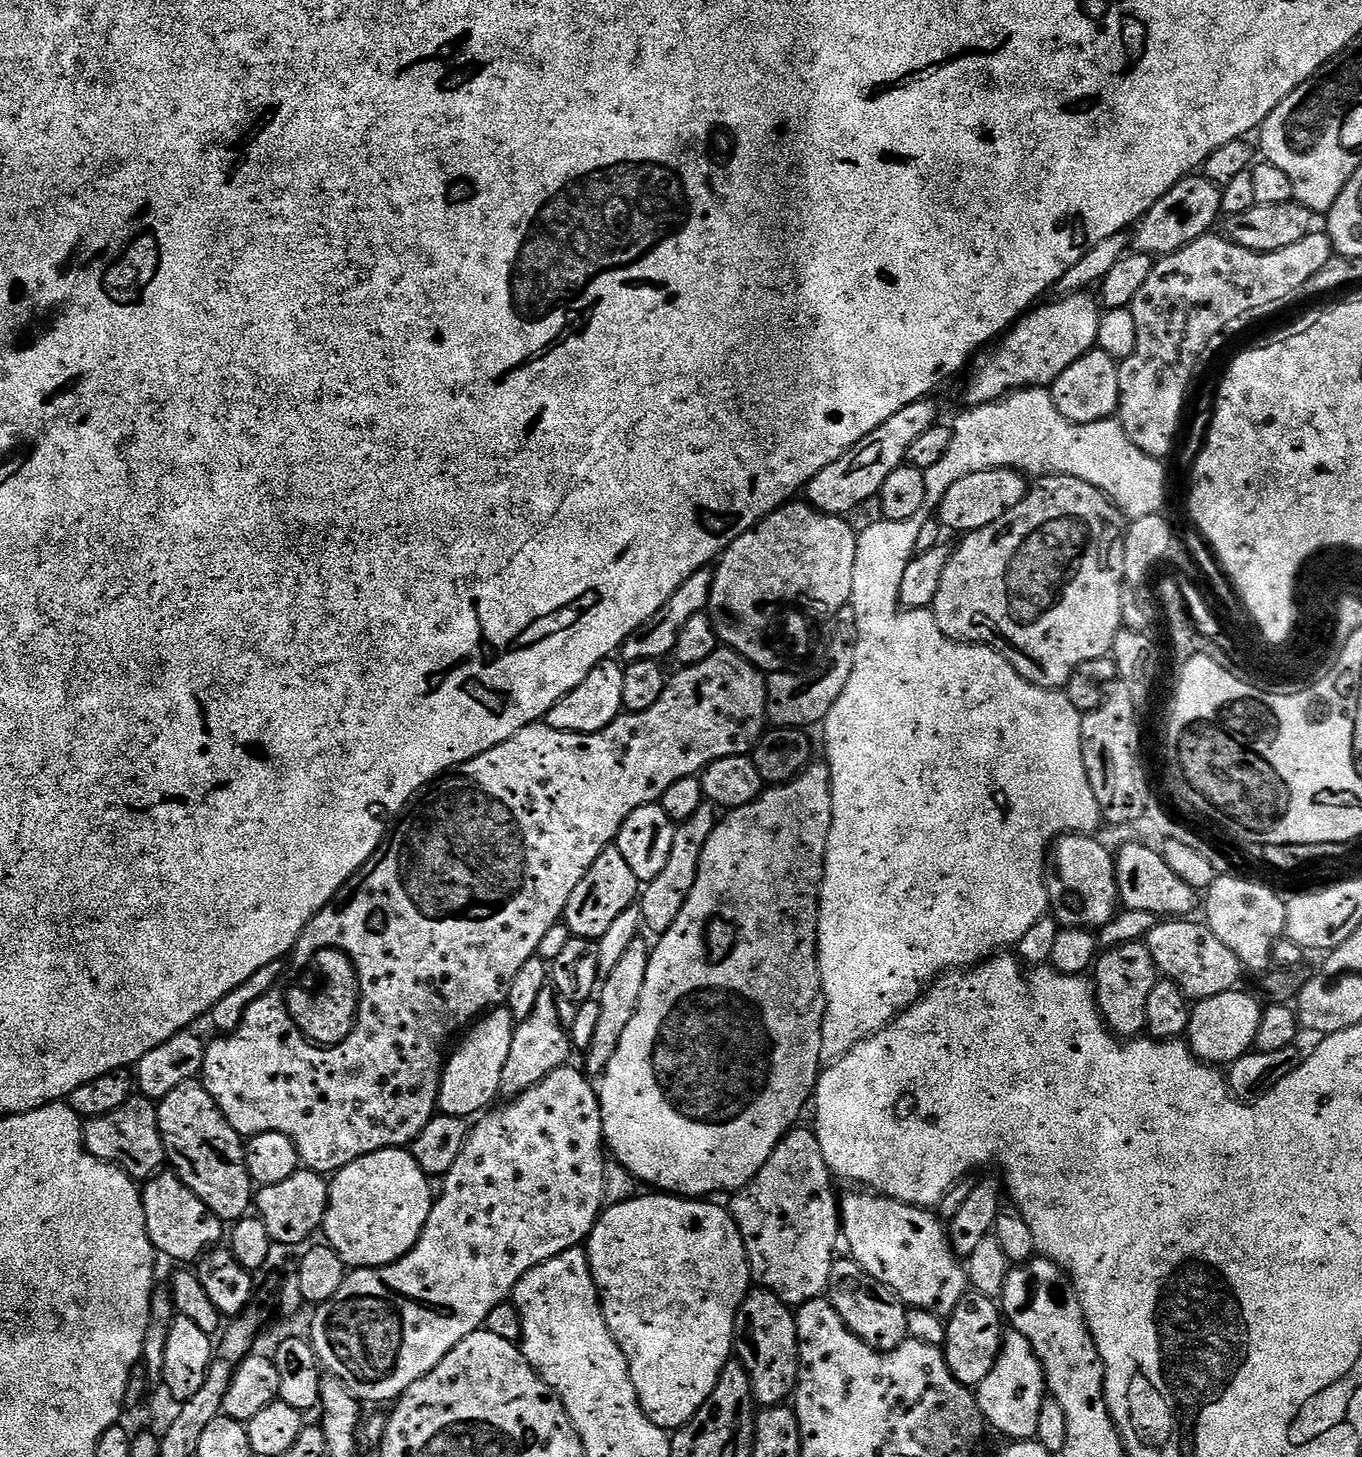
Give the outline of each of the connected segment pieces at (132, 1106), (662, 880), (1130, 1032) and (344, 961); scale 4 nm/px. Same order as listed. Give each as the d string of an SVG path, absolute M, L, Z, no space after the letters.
M134 1094L118 1110L87 1121L84 1124L84 1149L107 1164L119 1164L137 1182L156 1175L166 1164L156 1104L146 1096Z
M704 803L690 818L679 821L674 834L674 846L670 850L670 859L658 878L643 885L638 897L640 919L643 927L655 934L662 934L678 922L678 914L682 914L682 906L686 906L686 898L690 898L690 890L694 890L694 882L698 878L698 862L702 862L702 850L706 850L706 842L710 842L710 834L714 834L718 823L718 812L711 803Z
M1137 942L1101 951L1094 965L1095 972L1096 1002L1105 1024L1117 1037L1139 1037L1146 1028L1146 1001L1158 979L1158 969L1147 943Z
M322 948L314 956L315 966L324 967L324 976L328 976L328 988L320 996L304 996L299 986L293 986L286 992L288 1009L298 1026L309 1040L320 1046L343 1044L356 1025L356 1011L360 1005L360 983L356 977L356 968L352 959L336 948Z

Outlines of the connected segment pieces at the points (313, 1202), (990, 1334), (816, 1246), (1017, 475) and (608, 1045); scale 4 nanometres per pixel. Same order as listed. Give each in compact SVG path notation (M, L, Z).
M301 1167L300 1171L290 1174L290 1178L285 1178L283 1182L274 1186L263 1186L255 1193L255 1215L259 1216L266 1226L273 1245L300 1244L307 1236L323 1229L328 1209L329 1187L329 1181L321 1173Z
M969 1290L958 1306L954 1306L952 1315L946 1320L946 1342L942 1351L950 1366L950 1374L954 1374L958 1383L973 1390L979 1388L982 1378L994 1370L994 1362L1004 1344L1005 1331L1001 1305L991 1296Z
M793 1127L791 1132L787 1132L780 1139L780 1144L772 1151L770 1158L762 1166L762 1170L758 1170L758 1174L746 1185L735 1193L730 1200L730 1211L732 1217L736 1219L738 1230L742 1234L742 1242L746 1246L746 1254L748 1255L748 1266L752 1269L752 1279L759 1287L767 1288L769 1292L778 1294L778 1298L782 1298L782 1302L786 1302L790 1306L799 1306L810 1302L811 1300L819 1300L827 1293L828 1283L830 1282L830 1270L838 1259L836 1253L836 1243L839 1245L842 1240L842 1229L840 1227L840 1205L838 1203L838 1192L832 1189L834 1185L834 1177L831 1170L826 1166L826 1158L822 1158L822 1146L818 1146L818 1138L815 1131L811 1127L800 1128Z
M991 468L978 474L966 474L966 478L958 478L958 482L946 490L946 498L942 498L938 509L938 519L947 531L949 528L959 534L977 532L990 526L990 522L998 522L1002 514L1010 514L1010 510L1022 502L1029 487L1025 473L1017 472L1015 468Z
M638 938L634 942L630 942L630 947L626 949L626 954L622 954L622 958L614 966L614 970L610 970L603 977L598 988L598 999L602 1010L594 1039L586 1053L589 1073L602 1074L610 1060L614 1058L614 1054L618 1050L618 1042L622 1042L622 1033L626 1030L626 1026L630 1026L630 1018L634 1018L634 1010L638 1010L642 986L646 986L646 970L651 957L650 944L647 944L644 938Z

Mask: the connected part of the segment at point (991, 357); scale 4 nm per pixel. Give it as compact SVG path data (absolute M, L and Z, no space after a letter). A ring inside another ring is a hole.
M1082 291L1073 296L1060 296L1053 304L1041 303L1021 316L995 345L996 353L985 351L975 361L976 369L964 388L963 403L968 406L989 404L1026 388L1051 386L1066 366L1093 351L1102 308L1088 295L1087 291Z

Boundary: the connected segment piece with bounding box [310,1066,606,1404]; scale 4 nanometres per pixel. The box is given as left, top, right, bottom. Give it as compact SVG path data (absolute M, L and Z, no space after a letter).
M565 1066L546 1074L542 1082L530 1086L530 1090L526 1090L521 1096L511 1097L501 1112L489 1111L481 1115L475 1121L477 1124L471 1125L466 1146L462 1146L462 1154L458 1154L458 1162L454 1162L454 1166L450 1166L450 1170L443 1176L446 1190L442 1190L442 1194L435 1197L430 1218L426 1218L426 1226L416 1245L398 1262L388 1264L384 1268L358 1268L349 1271L344 1277L342 1286L338 1286L338 1294L334 1294L334 1298L330 1298L313 1311L316 1313L312 1316L310 1339L316 1357L320 1359L320 1367L327 1375L339 1378L357 1400L361 1402L369 1400L372 1404L380 1404L383 1400L389 1402L399 1400L407 1388L418 1382L418 1378L430 1374L430 1370L434 1370L434 1366L438 1366L438 1362L442 1362L442 1358L446 1358L446 1354L450 1354L450 1350L454 1350L454 1346L458 1346L462 1338L484 1328L490 1310L505 1303L515 1293L516 1283L522 1278L522 1274L566 1250L581 1247L587 1241L592 1233L592 1227L596 1225L596 1220L605 1207L606 1145L597 1085L593 1081L591 1084L587 1080L589 1077L583 1071L580 1073L578 1069L572 1067Z

